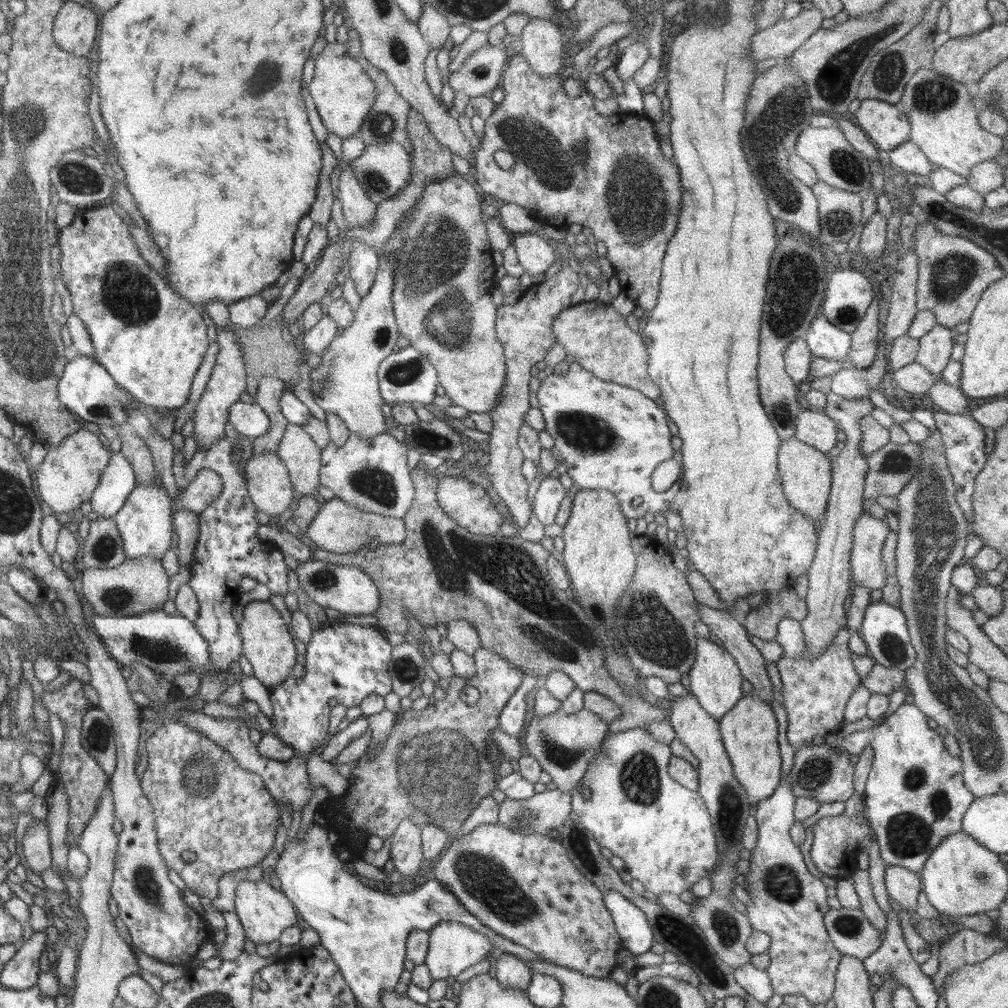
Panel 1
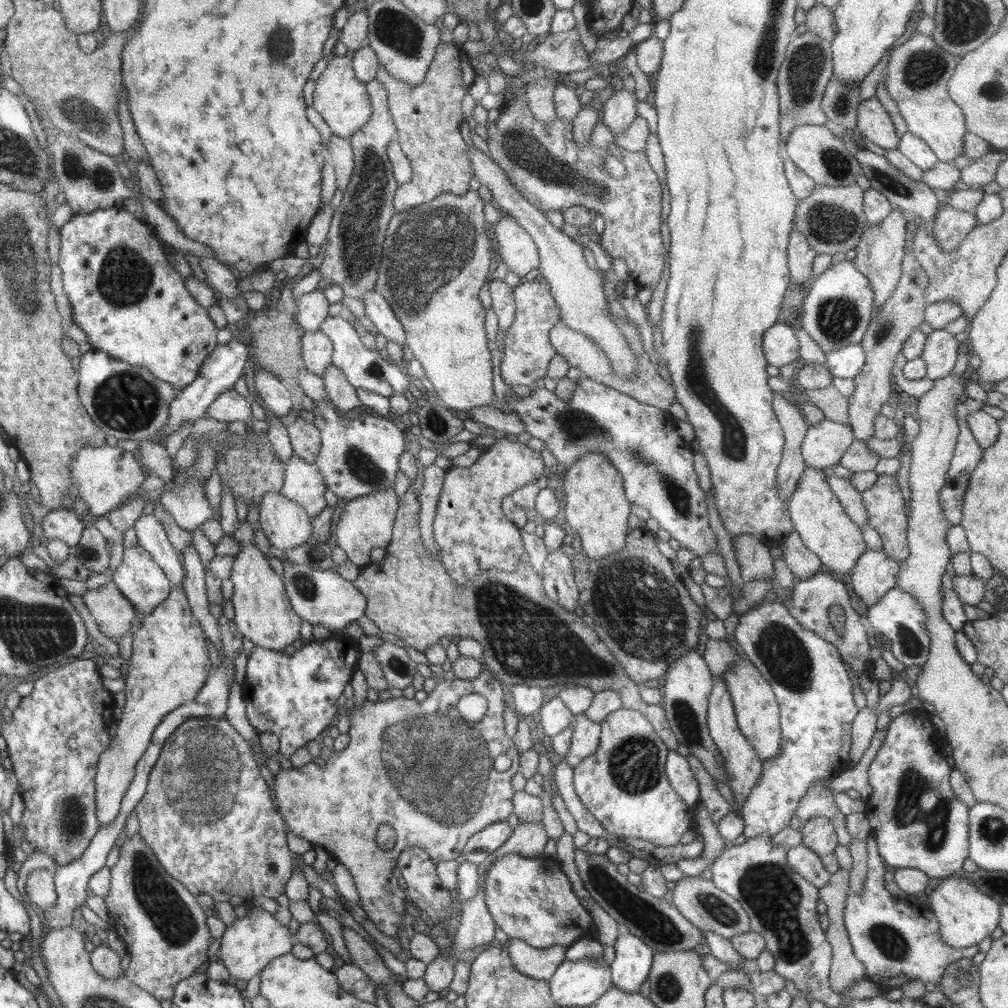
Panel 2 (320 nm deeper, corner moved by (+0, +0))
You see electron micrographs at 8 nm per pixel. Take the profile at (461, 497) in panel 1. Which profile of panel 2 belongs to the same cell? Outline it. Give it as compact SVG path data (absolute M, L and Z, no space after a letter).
M505 435L495 436L495 442L481 453L470 467L451 466L445 471L443 486L437 503L437 513L434 517L434 539L438 544L440 561L452 581L464 587L464 584L476 579L486 571L504 571L514 573L520 558L525 554L520 532L506 515L502 513L502 498L526 486L536 483L546 467L540 451L532 450L526 443L510 441Z

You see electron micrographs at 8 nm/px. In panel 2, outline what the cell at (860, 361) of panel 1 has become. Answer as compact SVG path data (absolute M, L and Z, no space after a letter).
M898 208L890 211L877 225L867 225L855 246L856 257L853 265L870 281L874 293L874 304L881 307L894 292L901 277L901 262L905 257L906 222L908 215Z

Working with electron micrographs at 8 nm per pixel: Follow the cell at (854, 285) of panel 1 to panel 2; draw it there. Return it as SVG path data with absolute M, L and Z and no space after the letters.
M844 260L833 262L822 274L816 276L795 322L826 353L838 350L844 344L858 344L862 341L874 308L874 293L870 281L853 265L853 261Z

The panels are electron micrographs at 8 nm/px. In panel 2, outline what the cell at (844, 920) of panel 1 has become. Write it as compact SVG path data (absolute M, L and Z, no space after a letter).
M869 835L865 840L868 849L867 877L859 893L850 892L845 900L844 922L855 957L864 965L865 978L880 985L882 990L902 988L907 982L932 982L938 986L946 968L959 958L971 958L978 954L978 944L968 948L954 948L942 942L935 914L927 906L912 908L899 901L884 887L885 862L879 855L877 839Z

